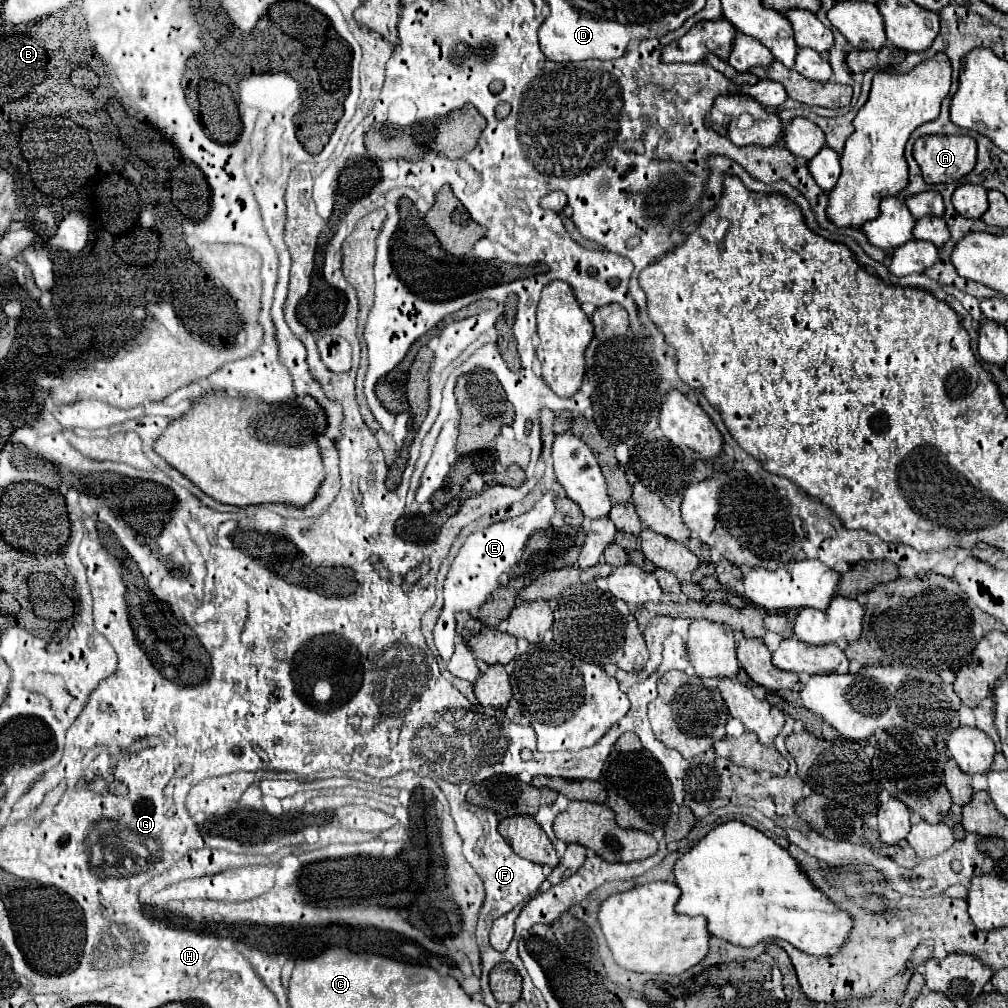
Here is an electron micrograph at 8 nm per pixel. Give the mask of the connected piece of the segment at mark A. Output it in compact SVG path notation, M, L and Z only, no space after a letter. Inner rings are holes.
M923 136L913 146L913 156L927 184L953 184L965 178L977 160L977 142L969 136Z

